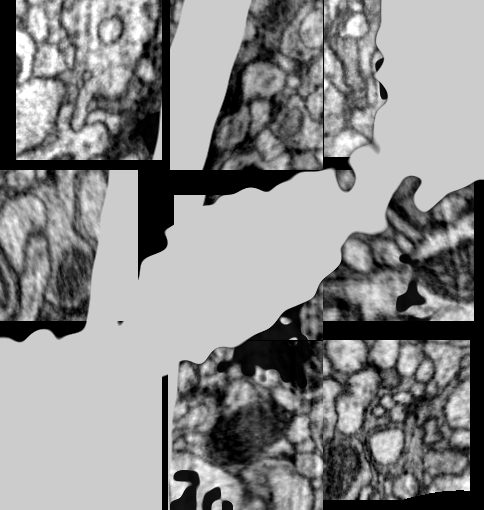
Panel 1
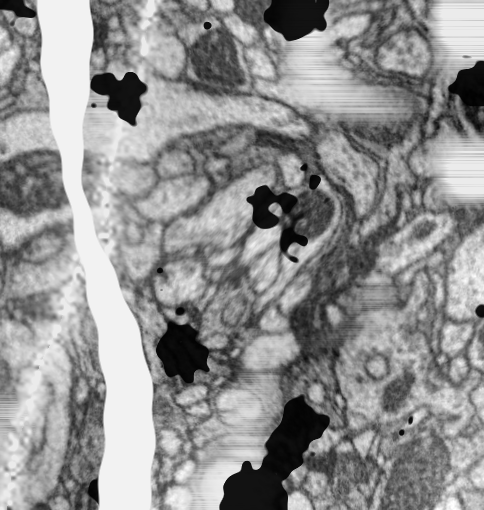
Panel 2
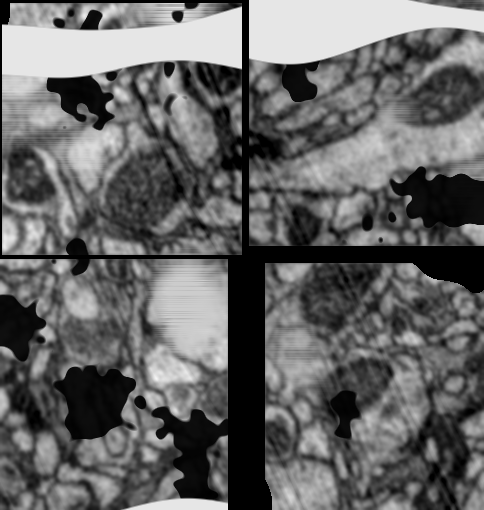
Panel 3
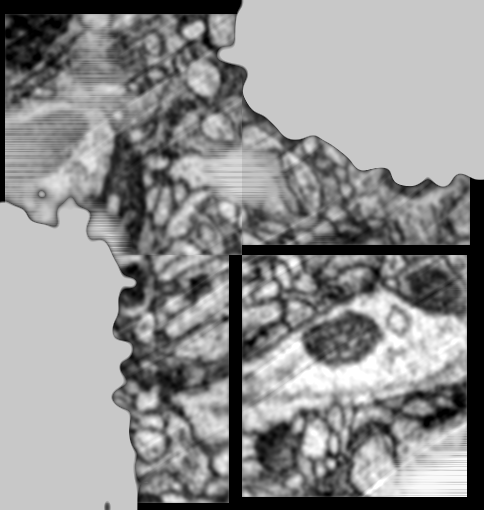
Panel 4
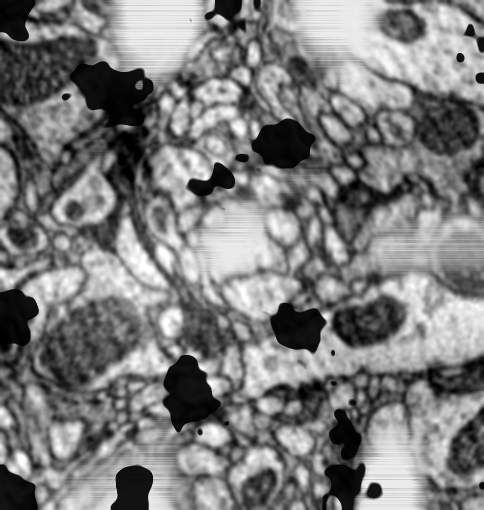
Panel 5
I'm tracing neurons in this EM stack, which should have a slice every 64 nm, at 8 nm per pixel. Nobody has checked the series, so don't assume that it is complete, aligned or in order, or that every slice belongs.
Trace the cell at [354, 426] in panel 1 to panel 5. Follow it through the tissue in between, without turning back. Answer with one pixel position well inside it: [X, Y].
[299, 442]

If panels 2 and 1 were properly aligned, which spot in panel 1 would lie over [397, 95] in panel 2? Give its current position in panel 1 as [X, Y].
[68, 308]

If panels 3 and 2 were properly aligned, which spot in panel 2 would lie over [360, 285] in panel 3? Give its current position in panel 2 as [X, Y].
[391, 494]

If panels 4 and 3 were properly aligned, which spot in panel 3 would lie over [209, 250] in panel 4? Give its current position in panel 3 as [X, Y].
[6, 489]

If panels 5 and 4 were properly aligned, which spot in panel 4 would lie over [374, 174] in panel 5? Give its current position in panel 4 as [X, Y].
[344, 223]

